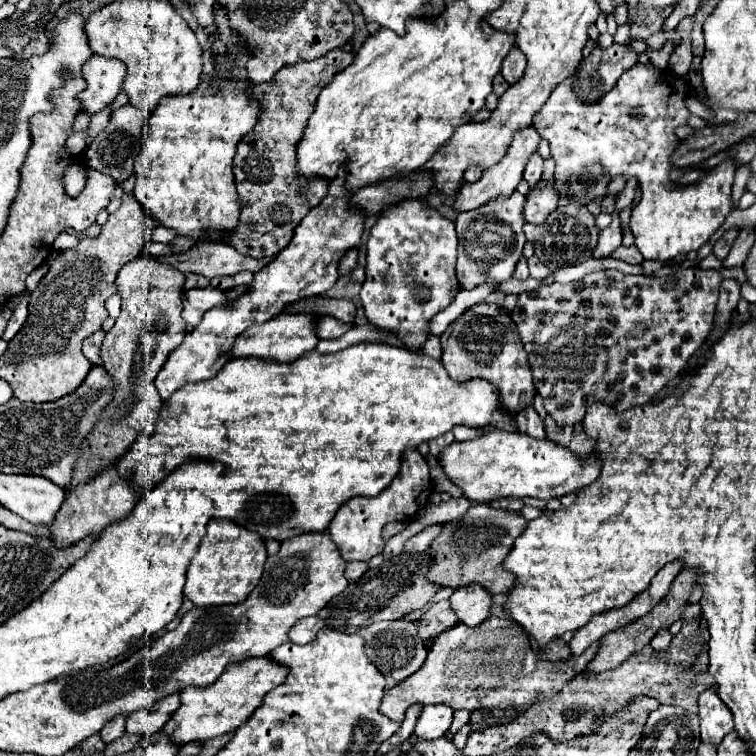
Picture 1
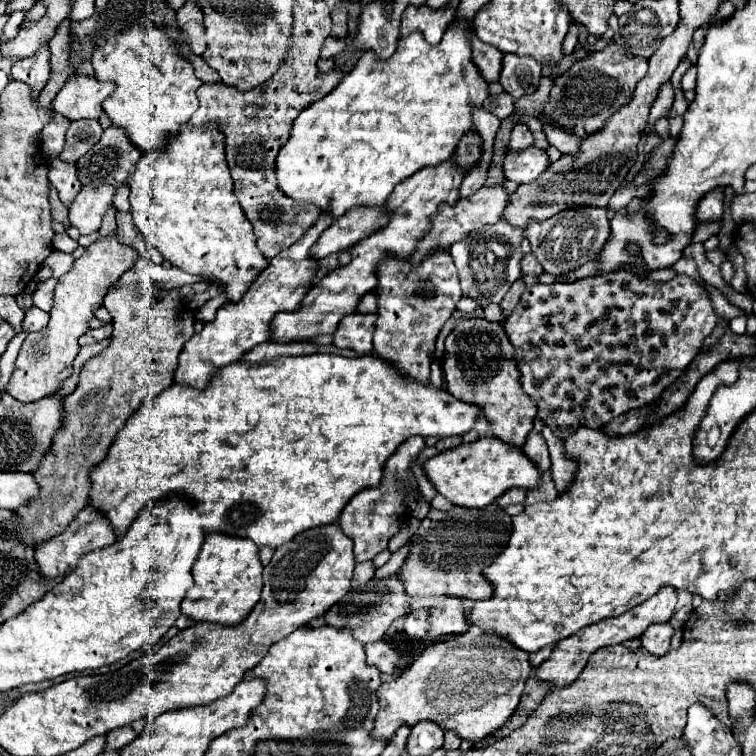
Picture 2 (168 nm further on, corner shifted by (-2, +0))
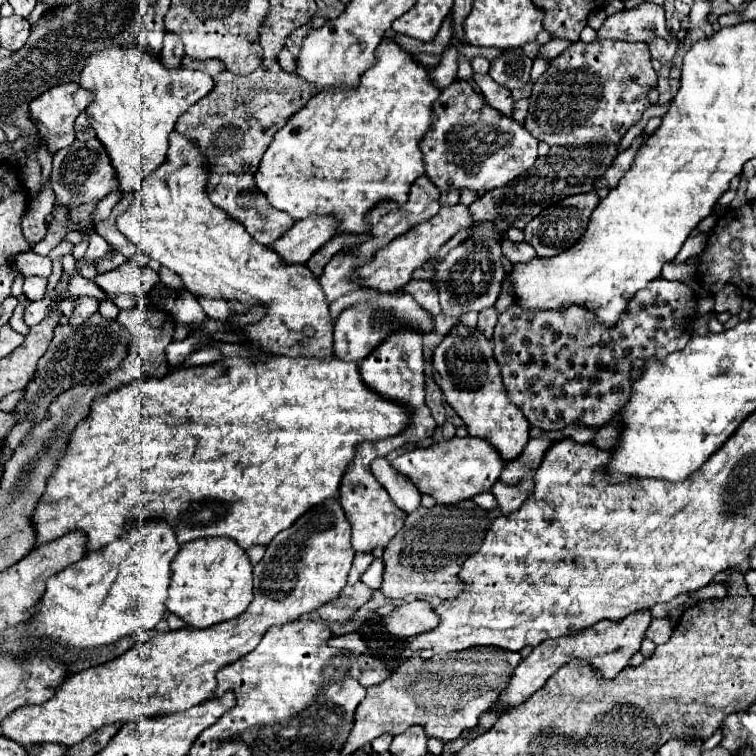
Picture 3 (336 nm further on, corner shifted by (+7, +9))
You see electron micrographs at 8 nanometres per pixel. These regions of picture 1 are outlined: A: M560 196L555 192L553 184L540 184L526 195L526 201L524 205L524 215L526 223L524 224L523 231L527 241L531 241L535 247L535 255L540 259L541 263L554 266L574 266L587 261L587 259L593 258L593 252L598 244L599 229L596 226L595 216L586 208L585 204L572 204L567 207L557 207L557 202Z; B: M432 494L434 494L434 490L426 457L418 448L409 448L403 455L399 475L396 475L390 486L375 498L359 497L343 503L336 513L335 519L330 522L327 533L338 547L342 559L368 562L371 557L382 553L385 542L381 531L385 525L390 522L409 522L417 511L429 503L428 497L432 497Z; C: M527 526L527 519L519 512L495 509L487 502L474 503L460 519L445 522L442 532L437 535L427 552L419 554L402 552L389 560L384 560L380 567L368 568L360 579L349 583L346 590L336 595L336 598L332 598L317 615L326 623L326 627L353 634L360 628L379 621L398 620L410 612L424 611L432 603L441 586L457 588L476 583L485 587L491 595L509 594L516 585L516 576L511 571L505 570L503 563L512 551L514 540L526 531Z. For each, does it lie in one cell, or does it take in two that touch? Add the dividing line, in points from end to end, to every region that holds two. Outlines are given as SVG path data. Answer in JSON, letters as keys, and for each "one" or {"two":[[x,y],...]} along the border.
{"A":{"two":[[557,208],[539,224],[527,222]]},"B":"one","C":{"two":[[428,550],[432,556],[432,564],[427,572],[427,576],[440,586]]}}

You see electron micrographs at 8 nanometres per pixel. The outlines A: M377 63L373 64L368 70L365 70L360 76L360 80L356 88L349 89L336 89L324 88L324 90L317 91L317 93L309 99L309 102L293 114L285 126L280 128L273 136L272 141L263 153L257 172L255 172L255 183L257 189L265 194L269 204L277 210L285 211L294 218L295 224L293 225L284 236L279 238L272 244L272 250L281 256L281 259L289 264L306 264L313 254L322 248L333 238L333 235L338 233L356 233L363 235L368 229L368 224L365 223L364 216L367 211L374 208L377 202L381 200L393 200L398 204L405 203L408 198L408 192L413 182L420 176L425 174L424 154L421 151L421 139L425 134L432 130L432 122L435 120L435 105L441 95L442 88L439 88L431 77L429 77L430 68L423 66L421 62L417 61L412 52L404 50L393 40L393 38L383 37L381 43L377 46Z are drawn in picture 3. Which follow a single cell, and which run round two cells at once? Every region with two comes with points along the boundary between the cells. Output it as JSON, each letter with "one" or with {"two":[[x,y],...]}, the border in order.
{"A":{"two":[[296,221],[314,214],[331,214],[339,223],[337,231]]}}

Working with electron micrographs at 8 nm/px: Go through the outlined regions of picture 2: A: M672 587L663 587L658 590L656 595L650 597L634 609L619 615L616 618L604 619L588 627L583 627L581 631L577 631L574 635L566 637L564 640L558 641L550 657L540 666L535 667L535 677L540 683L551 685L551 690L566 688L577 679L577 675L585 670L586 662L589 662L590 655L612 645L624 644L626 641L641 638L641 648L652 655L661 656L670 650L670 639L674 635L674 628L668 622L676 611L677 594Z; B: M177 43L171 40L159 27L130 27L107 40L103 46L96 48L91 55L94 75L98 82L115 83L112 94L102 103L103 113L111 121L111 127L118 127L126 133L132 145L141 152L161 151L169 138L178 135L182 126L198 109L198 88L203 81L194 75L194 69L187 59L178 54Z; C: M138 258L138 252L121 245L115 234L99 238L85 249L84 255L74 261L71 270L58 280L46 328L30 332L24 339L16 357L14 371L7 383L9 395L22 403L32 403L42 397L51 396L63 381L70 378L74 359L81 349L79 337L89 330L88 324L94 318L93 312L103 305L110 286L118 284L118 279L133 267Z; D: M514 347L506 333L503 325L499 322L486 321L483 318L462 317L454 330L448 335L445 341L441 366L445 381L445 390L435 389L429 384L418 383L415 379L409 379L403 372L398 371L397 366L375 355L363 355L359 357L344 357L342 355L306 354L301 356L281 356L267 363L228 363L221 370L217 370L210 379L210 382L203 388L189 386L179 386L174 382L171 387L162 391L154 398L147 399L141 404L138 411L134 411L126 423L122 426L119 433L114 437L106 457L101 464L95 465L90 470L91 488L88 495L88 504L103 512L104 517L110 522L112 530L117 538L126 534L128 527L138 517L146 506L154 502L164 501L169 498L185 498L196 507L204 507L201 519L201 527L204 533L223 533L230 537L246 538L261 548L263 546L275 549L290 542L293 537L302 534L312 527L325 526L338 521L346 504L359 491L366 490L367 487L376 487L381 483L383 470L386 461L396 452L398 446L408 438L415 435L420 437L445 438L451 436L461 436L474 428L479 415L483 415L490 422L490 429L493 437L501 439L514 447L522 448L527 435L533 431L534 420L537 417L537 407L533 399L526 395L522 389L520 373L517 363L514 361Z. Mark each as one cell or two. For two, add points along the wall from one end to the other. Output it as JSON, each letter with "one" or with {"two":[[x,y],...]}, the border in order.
{"A":{"two":[[667,622],[653,623],[641,637]]},"B":"one","C":"one","D":{"two":[[445,390],[465,402],[474,404],[480,413]]}}

